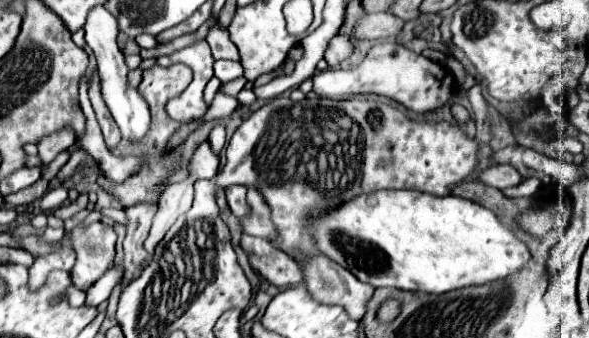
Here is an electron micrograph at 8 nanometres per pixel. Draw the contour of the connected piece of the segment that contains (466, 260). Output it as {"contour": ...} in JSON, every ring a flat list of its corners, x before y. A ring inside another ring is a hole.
{"contour":[[383,189,383,191,377,191,377,193,361,193,359,197,349,199,347,205,341,205,339,209,331,209,331,213,327,213,327,217,315,217,315,221,311,221,311,237,315,237,315,247,323,255,327,255,329,259,333,259,341,267,349,269,359,281,369,283,373,287,397,287,397,289,405,289,405,291,447,293,447,291,469,287,469,285,485,285,489,281,503,279,503,277,519,271,529,261,529,249,527,249,527,245,523,241,519,241,507,227,503,227,499,223,499,219,493,215,493,211,489,211,483,205,473,203,469,199,461,199,461,197,453,197,453,195,435,197,435,195,421,193,421,191,397,191,397,189,393,191,393,189]]}

